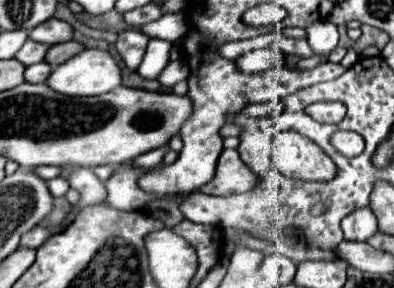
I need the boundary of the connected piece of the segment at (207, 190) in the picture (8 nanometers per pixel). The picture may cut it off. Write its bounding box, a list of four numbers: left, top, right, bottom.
[203,150,259,196]

